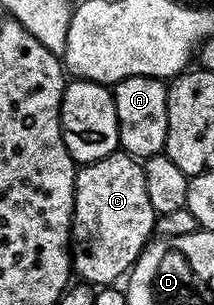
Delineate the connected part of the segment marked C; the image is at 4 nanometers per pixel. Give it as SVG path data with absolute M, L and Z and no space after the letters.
M120 150L112 152L107 158L99 158L95 162L78 167L75 178L75 204L73 206L73 234L71 237L71 268L77 272L82 281L90 286L113 286L118 283L117 279L124 277L133 263L137 261L145 245L149 243L155 232L155 213L151 206L151 198L147 198L147 182L145 181L145 169L142 161L135 156L128 156Z

